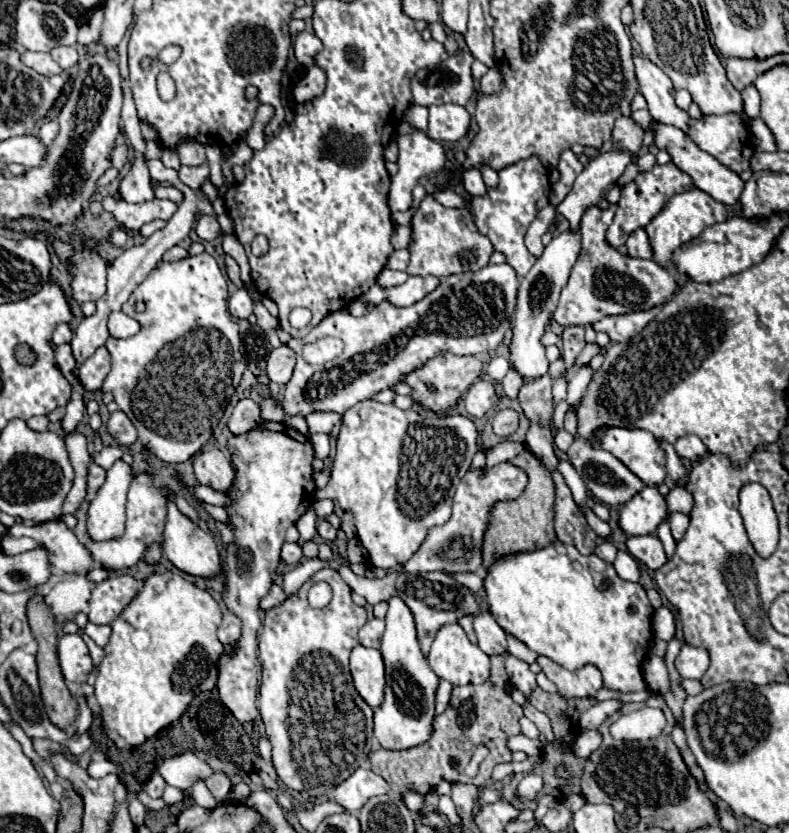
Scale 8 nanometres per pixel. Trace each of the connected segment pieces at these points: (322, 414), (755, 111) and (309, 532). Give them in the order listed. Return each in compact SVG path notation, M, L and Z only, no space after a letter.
M314 411L306 417L306 423L310 427L310 433L330 433L334 429L334 425L342 419L342 415L338 413L330 413L330 411Z
M748 85L748 89L742 91L742 99L744 99L744 113L752 119L760 117L760 95L754 85Z
M308 509L296 523L298 531L300 531L300 539L298 539L298 545L304 545L306 541L310 541L314 535L316 535L316 515L312 509Z

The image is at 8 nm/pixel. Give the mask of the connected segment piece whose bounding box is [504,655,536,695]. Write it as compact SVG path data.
M506 655L504 661L506 661L506 671L510 675L512 685L528 695L536 687L536 675L530 671L530 665L512 655Z

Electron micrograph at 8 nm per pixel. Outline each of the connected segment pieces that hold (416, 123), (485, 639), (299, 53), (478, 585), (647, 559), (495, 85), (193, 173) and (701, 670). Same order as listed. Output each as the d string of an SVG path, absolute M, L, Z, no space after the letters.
M412 105L405 112L403 121L411 124L416 129L426 132L428 126L428 108Z
M484 609L474 615L474 633L478 637L478 647L486 655L504 655L506 653L506 631L494 621L492 613Z
M300 31L294 39L294 55L296 55L296 61L304 67L310 67L314 65L314 57L316 53L322 49L322 43L320 39L312 33L312 31Z
M446 573L446 575L452 577L452 579L456 579L464 587L468 587L470 591L482 589L482 575L480 573Z
M640 535L640 537L630 537L626 541L626 549L628 553L638 559L640 563L644 563L648 569L656 571L660 569L668 559L664 553L662 543L658 541L656 535Z
M490 69L480 81L480 91L482 93L496 93L496 91L500 91L500 87L502 87L502 79L500 79L500 73L498 73L498 69Z
M204 163L204 165L196 165L196 167L186 167L182 165L180 171L178 171L180 179L206 179L210 175L210 165Z
M682 645L680 655L676 657L676 669L684 679L700 679L710 665L706 649L696 649L692 645Z

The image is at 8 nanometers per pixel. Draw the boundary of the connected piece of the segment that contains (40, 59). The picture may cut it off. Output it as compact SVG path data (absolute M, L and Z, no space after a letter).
M24 51L20 59L24 61L24 65L28 65L30 69L34 69L34 71L40 73L40 75L50 77L50 75L60 75L60 73L62 73L62 69L58 67L58 63L52 61L50 53L32 53L32 51Z

